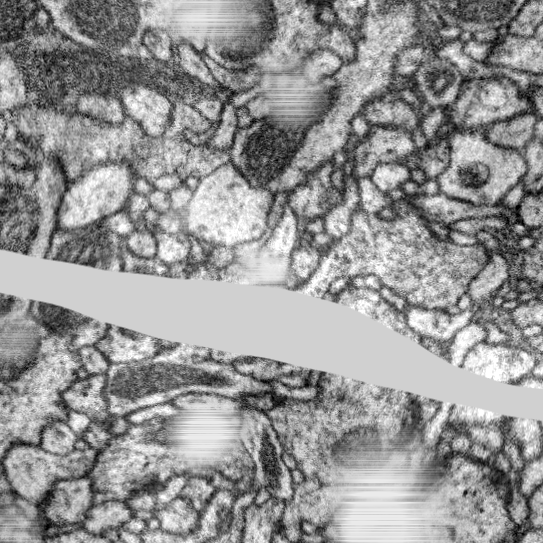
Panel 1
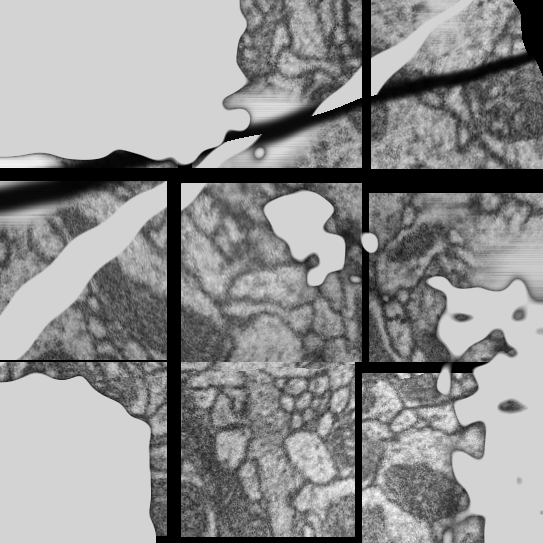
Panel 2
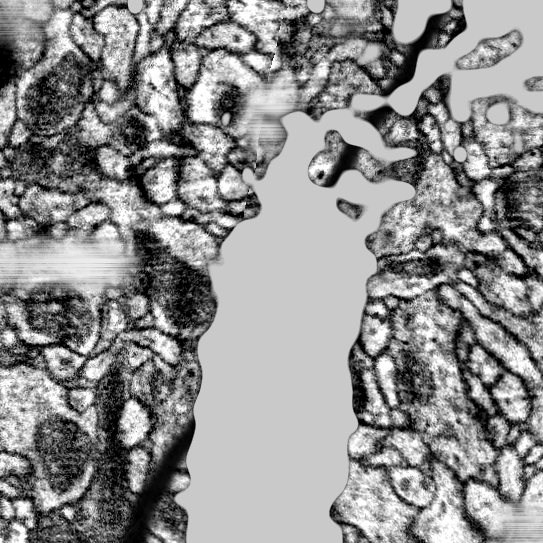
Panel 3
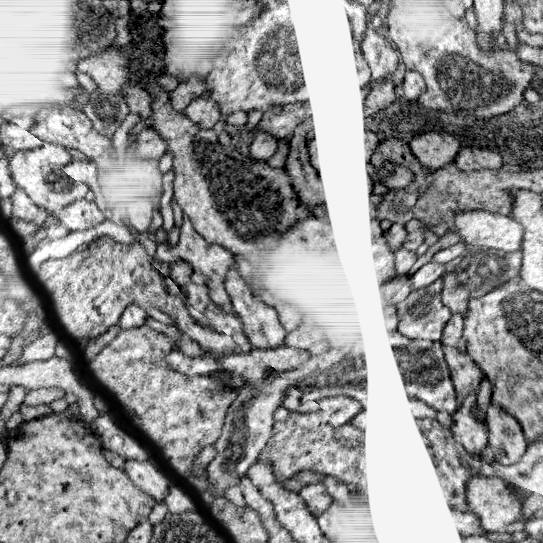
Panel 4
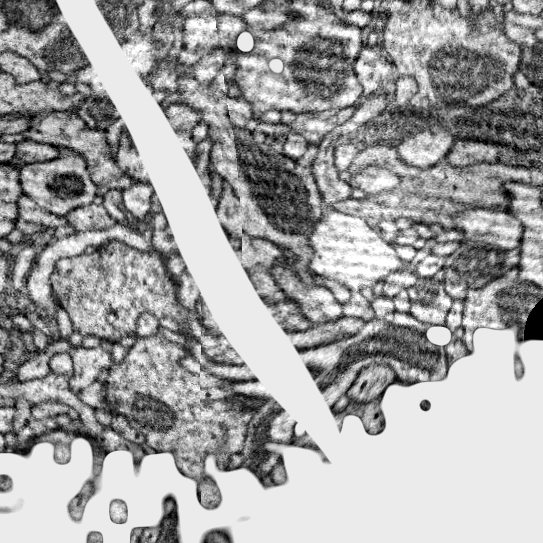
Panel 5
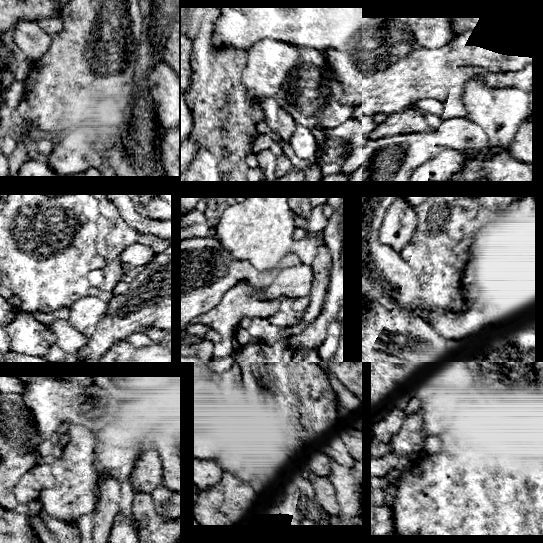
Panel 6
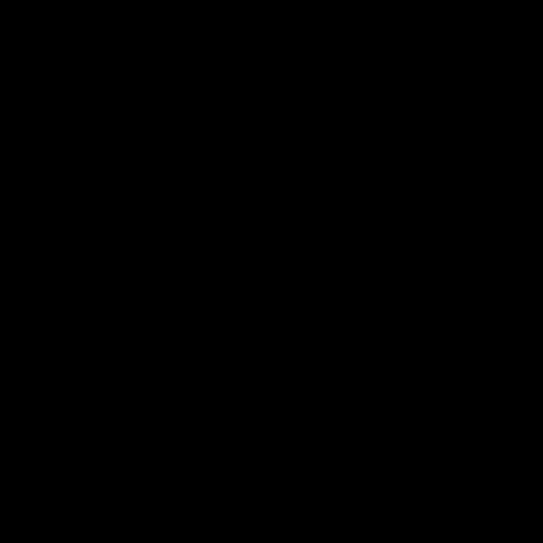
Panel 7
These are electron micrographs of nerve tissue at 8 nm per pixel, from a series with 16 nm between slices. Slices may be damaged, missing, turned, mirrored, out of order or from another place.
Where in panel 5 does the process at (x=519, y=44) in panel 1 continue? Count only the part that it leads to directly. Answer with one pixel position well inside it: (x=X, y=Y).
(x=6, y=98)

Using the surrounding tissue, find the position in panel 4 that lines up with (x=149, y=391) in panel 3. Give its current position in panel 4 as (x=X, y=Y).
(x=401, y=163)

